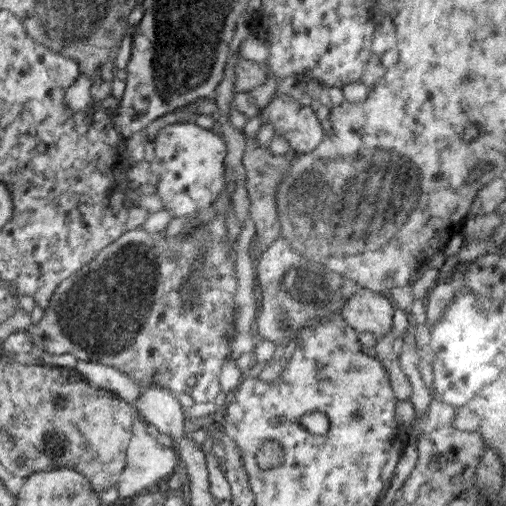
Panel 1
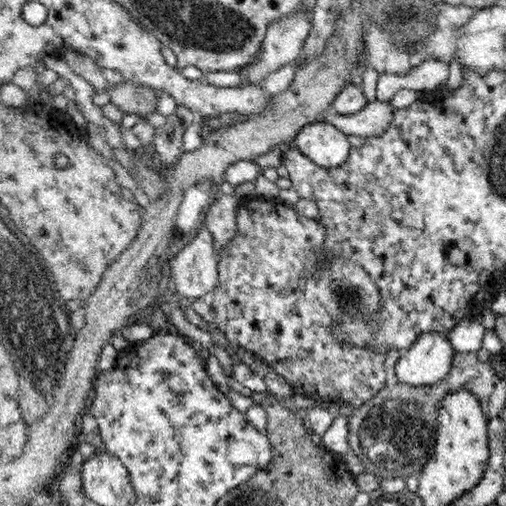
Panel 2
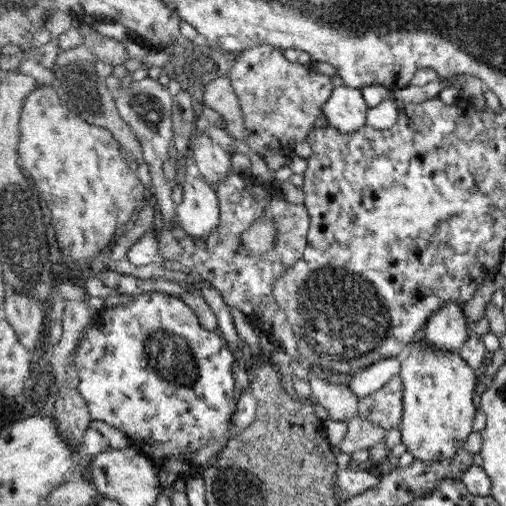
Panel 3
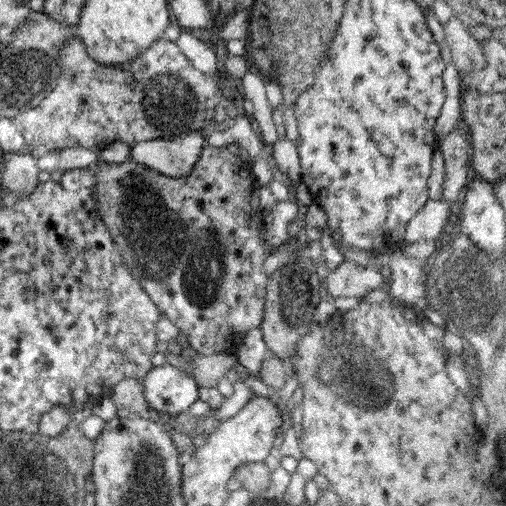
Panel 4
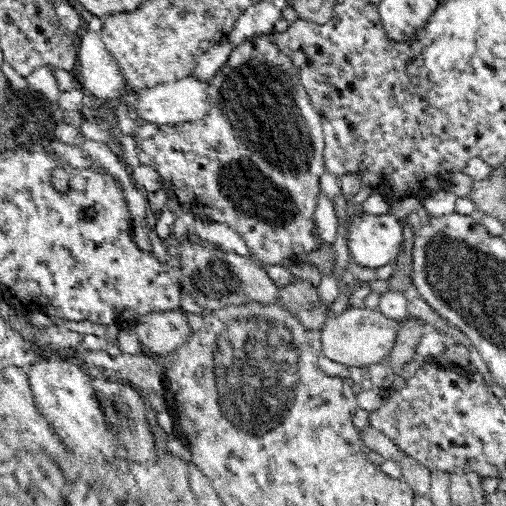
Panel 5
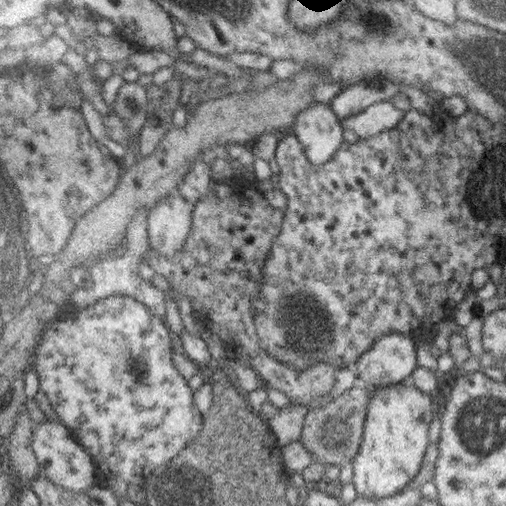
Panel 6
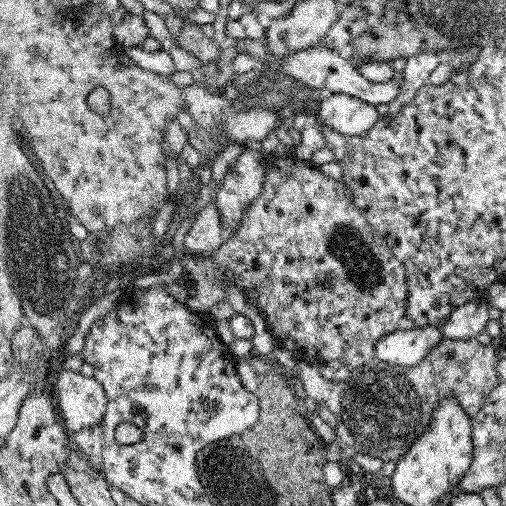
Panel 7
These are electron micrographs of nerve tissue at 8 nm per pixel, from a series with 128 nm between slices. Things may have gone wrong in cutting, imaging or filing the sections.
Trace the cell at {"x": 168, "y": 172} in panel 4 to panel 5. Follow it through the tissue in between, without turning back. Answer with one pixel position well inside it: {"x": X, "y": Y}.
{"x": 175, "y": 101}

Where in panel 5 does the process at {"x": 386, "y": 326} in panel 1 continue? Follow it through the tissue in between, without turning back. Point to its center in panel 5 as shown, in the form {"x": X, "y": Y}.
{"x": 160, "y": 332}

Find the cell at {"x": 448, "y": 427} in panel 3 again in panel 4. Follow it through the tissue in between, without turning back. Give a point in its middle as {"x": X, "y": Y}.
{"x": 125, "y": 10}

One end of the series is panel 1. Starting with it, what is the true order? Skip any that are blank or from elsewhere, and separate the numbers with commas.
1, 5, 4, 7, 2, 6, 3

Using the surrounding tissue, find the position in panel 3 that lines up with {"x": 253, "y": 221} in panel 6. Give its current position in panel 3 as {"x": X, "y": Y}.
{"x": 284, "y": 213}

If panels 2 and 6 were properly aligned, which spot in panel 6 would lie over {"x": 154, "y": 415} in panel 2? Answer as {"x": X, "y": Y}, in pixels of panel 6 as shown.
{"x": 102, "y": 376}

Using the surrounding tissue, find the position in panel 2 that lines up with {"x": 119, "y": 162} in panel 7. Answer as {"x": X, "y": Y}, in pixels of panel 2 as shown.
{"x": 98, "y": 231}

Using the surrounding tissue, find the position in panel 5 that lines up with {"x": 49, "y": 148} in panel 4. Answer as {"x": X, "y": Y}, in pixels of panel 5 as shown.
{"x": 265, "y": 0}

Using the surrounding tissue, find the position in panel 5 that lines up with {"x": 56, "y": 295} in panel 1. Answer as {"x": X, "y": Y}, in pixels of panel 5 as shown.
{"x": 296, "y": 57}

